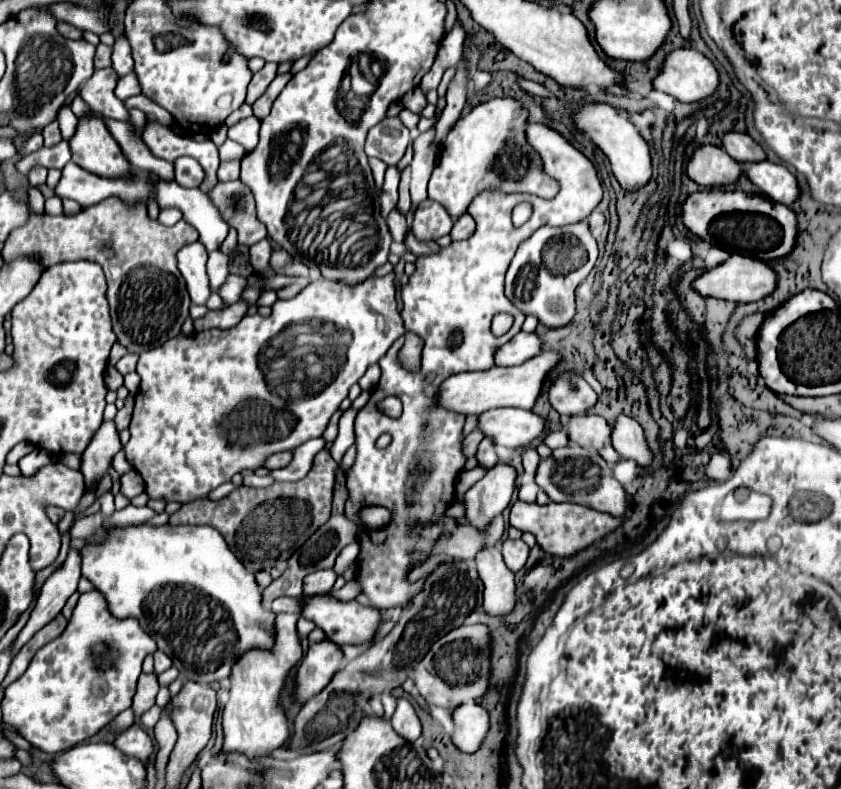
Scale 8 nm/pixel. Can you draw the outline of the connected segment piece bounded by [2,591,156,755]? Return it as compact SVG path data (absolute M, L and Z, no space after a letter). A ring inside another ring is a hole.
M98 591L82 593L78 605L68 621L66 631L46 643L30 661L22 677L8 685L2 699L2 719L4 723L16 727L16 731L34 747L44 753L66 751L102 731L108 723L116 719L124 709L132 705L136 693L136 681L142 673L142 661L148 653L156 651L154 639L142 631L136 619L116 619Z

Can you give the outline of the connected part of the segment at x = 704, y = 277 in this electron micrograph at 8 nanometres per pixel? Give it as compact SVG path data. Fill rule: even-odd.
M730 255L724 263L716 265L714 269L708 269L706 273L702 273L698 279L692 281L692 289L702 297L716 297L716 299L726 299L736 303L758 301L770 295L774 287L776 287L776 273L764 261L742 257L742 255Z

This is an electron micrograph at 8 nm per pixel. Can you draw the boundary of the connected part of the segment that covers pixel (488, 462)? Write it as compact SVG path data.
M482 439L482 443L478 445L478 451L476 451L476 461L480 467L484 469L492 469L498 461L496 453L494 453L494 445L490 439Z

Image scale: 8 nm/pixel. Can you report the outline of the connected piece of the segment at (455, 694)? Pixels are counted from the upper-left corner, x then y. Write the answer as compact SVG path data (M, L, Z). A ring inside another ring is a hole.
M462 625L430 647L426 657L414 667L414 685L420 695L438 707L448 711L460 703L482 697L488 689L490 675L490 631L486 625Z

